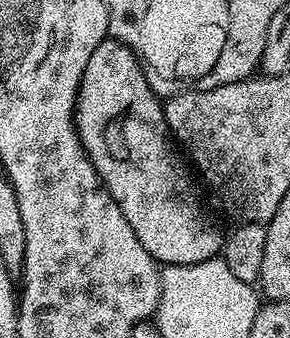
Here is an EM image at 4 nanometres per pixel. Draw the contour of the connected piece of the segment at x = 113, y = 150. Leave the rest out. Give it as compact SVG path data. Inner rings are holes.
M108 36L104 38L101 44L97 44L97 49L94 50L93 56L89 56L89 64L85 64L85 72L81 76L81 84L79 85L77 100L75 101L75 130L79 134L81 144L93 164L97 176L103 182L103 187L110 192L113 196L113 200L117 200L121 212L125 212L125 220L129 220L129 228L133 228L133 232L137 232L137 240L141 240L141 244L145 244L145 252L149 252L149 256L153 256L156 263L162 264L163 266L197 264L198 262L204 262L205 260L216 257L216 255L222 251L225 241L224 231L219 231L218 228L215 227L214 220L211 219L210 212L203 210L203 202L199 199L198 192L195 191L196 179L193 177L188 163L181 157L178 149L175 149L176 151L171 150L171 146L173 147L173 135L167 128L167 121L163 115L163 102L161 101L160 95L153 92L153 88L147 79L147 71L143 69L142 62L140 62L139 57L137 57L124 42L118 42L116 38Z

